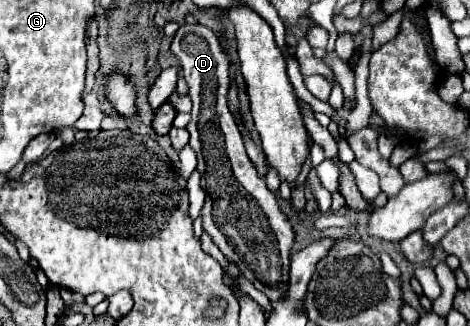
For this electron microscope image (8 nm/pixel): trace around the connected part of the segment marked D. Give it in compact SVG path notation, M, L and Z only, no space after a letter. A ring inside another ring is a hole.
M181 23L173 43L171 51L177 55L185 81L189 85L189 97L193 99L193 109L191 109L191 121L187 125L187 131L191 133L189 145L195 149L197 159L199 159L199 173L201 173L201 187L205 189L205 207L201 211L203 215L203 227L211 235L211 239L217 243L221 253L233 261L243 277L255 285L261 293L269 297L269 301L279 301L285 297L287 287L289 287L289 257L291 257L291 247L295 241L293 227L287 219L287 215L279 209L279 203L275 195L267 189L265 179L259 177L257 169L251 165L251 159L245 151L245 139L243 133L239 131L239 125L235 121L235 115L229 111L229 67L231 61L227 53L223 51L217 35L203 25L193 25L193 23Z

